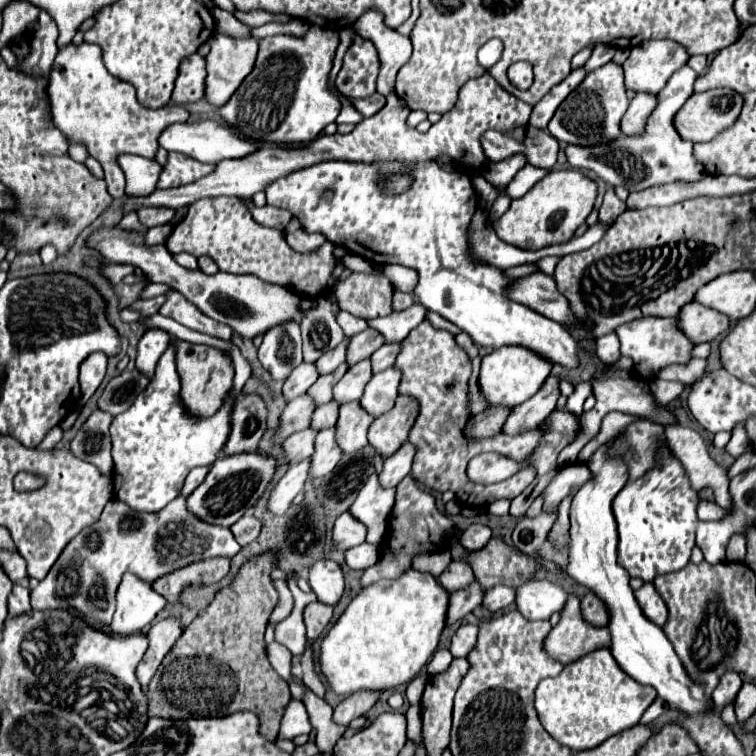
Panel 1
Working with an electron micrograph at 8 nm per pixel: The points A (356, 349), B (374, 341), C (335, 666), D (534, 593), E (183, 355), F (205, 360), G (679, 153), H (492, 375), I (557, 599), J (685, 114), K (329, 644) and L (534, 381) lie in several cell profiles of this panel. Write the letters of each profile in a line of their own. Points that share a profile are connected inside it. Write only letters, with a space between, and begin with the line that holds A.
A B
C K
D I
E F
G
H L
J

